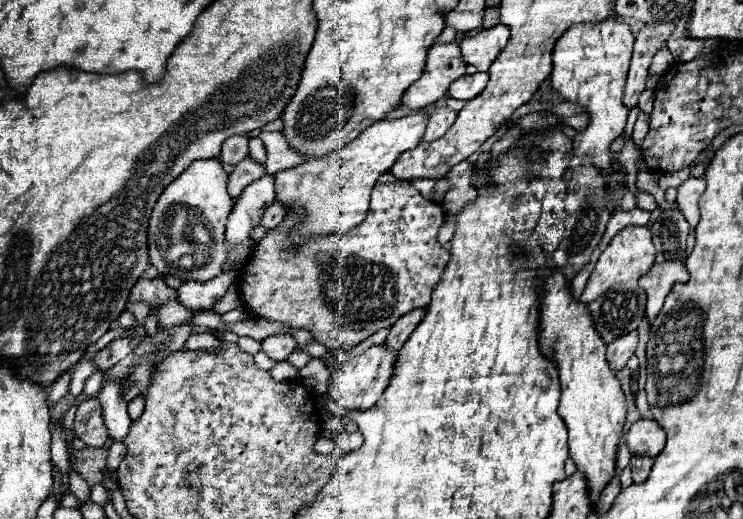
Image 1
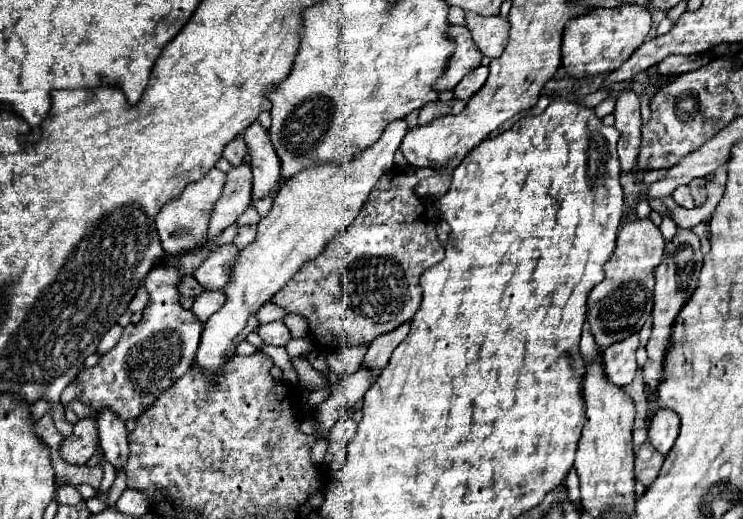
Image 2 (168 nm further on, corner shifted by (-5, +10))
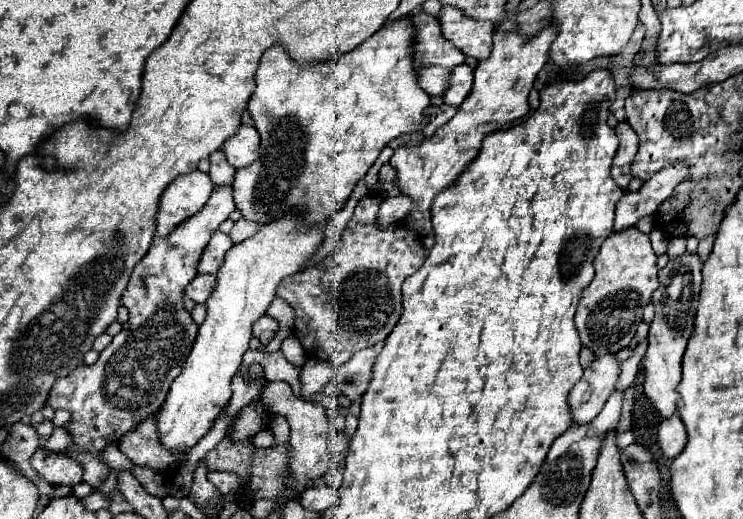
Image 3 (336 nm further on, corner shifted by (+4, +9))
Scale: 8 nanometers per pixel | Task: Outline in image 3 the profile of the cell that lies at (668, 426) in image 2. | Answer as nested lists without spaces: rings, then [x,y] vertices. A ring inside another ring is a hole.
[[[678,415],[664,419],[658,427],[658,445],[664,451],[666,457],[674,459],[678,453],[682,453],[684,445],[688,441],[688,433],[686,427],[682,423],[682,419]]]

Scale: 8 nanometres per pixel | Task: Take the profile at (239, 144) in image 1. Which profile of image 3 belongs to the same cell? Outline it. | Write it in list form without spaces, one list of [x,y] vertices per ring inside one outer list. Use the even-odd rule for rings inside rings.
[[[216,151],[210,155],[210,179],[214,183],[214,187],[222,187],[222,185],[232,185],[234,181],[234,173],[236,169],[230,167],[230,163],[226,163],[226,157],[222,155],[222,151]]]

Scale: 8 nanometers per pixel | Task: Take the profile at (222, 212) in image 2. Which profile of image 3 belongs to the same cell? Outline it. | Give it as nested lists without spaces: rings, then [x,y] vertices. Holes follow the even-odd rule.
[[[218,187],[198,215],[174,227],[166,237],[156,235],[146,257],[132,269],[122,295],[122,305],[128,309],[128,327],[112,339],[94,365],[78,365],[70,375],[56,379],[50,389],[46,405],[70,413],[68,433],[72,443],[62,453],[82,465],[82,479],[90,487],[98,489],[108,477],[110,467],[100,459],[104,447],[118,443],[138,423],[156,415],[172,381],[182,371],[192,349],[192,331],[194,337],[198,331],[198,325],[184,307],[184,289],[198,275],[196,269],[210,235],[234,209],[232,187]]]

